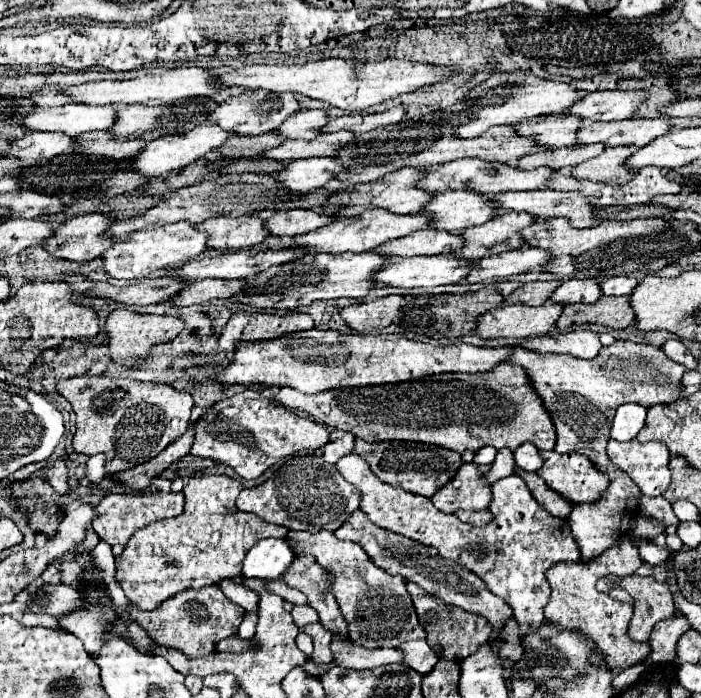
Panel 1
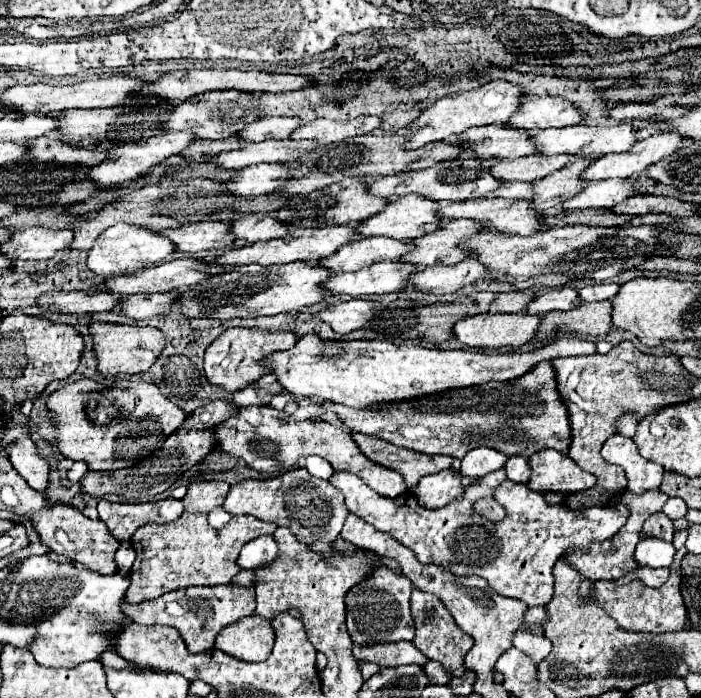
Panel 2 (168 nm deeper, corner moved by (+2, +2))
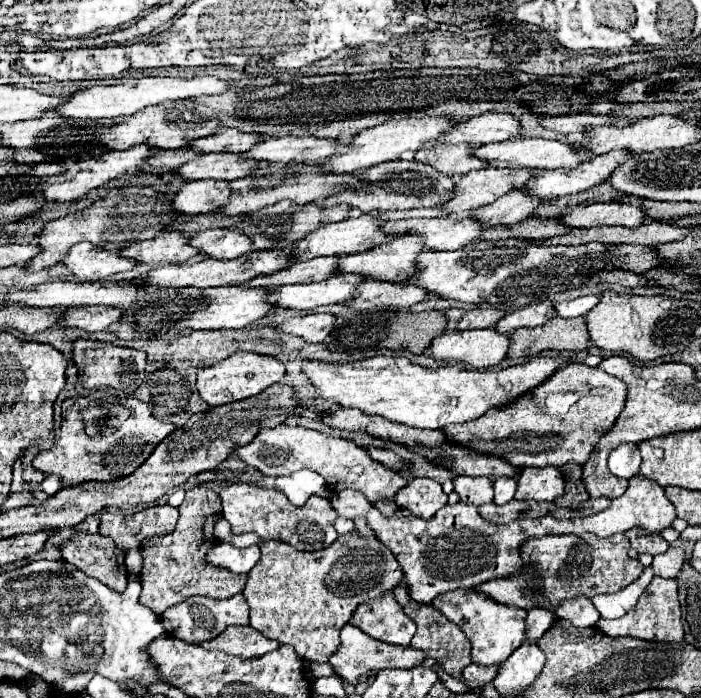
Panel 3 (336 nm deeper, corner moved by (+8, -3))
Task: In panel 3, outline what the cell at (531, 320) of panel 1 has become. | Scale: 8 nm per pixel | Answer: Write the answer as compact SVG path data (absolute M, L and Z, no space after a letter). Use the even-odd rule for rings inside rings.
M494 328L448 330L432 340L430 354L438 360L464 362L472 368L488 368L506 358L508 346L510 336L496 332Z

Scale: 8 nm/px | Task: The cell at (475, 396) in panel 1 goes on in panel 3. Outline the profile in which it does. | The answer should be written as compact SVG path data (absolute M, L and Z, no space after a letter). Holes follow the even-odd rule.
M580 362L558 368L542 384L524 392L502 408L490 408L482 418L466 424L446 426L450 444L496 456L514 466L562 466L568 462L584 464L590 448L598 442L598 432L606 432L622 412L626 384L612 380L610 374Z

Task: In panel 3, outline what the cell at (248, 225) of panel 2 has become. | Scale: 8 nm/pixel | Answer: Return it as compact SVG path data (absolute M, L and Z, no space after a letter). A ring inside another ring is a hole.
M212 228L196 234L190 242L200 252L206 252L210 258L232 260L238 256L246 256L254 250L250 236L242 234L238 228Z

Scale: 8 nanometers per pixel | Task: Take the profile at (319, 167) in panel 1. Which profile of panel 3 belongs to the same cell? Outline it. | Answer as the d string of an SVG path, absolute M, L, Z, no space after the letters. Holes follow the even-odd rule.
M196 180L188 182L172 196L174 210L182 214L204 214L220 210L230 200L232 190L228 180Z

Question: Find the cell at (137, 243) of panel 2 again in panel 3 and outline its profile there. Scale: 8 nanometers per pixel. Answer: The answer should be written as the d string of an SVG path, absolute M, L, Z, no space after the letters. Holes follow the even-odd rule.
M82 242L70 248L62 262L74 272L80 282L106 280L106 276L126 272L138 264L134 258L124 258L120 256L120 252L104 250L90 242Z

